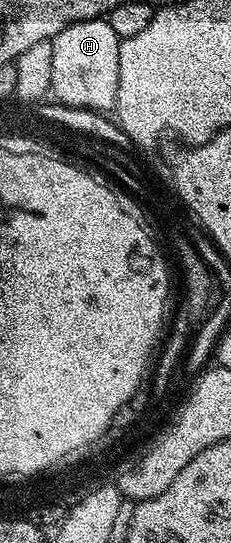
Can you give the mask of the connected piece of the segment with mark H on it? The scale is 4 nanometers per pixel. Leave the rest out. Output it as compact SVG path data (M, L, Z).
M106 18L77 21L61 29L50 42L53 45L51 95L65 108L84 107L100 113L110 112L117 101L121 41Z

